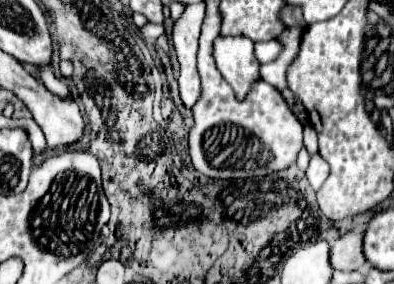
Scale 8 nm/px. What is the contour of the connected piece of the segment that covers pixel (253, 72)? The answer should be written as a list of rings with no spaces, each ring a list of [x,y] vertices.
[[[217,37],[213,41],[213,59],[237,97],[245,97],[251,83],[259,79],[259,61],[253,55],[249,37]]]

